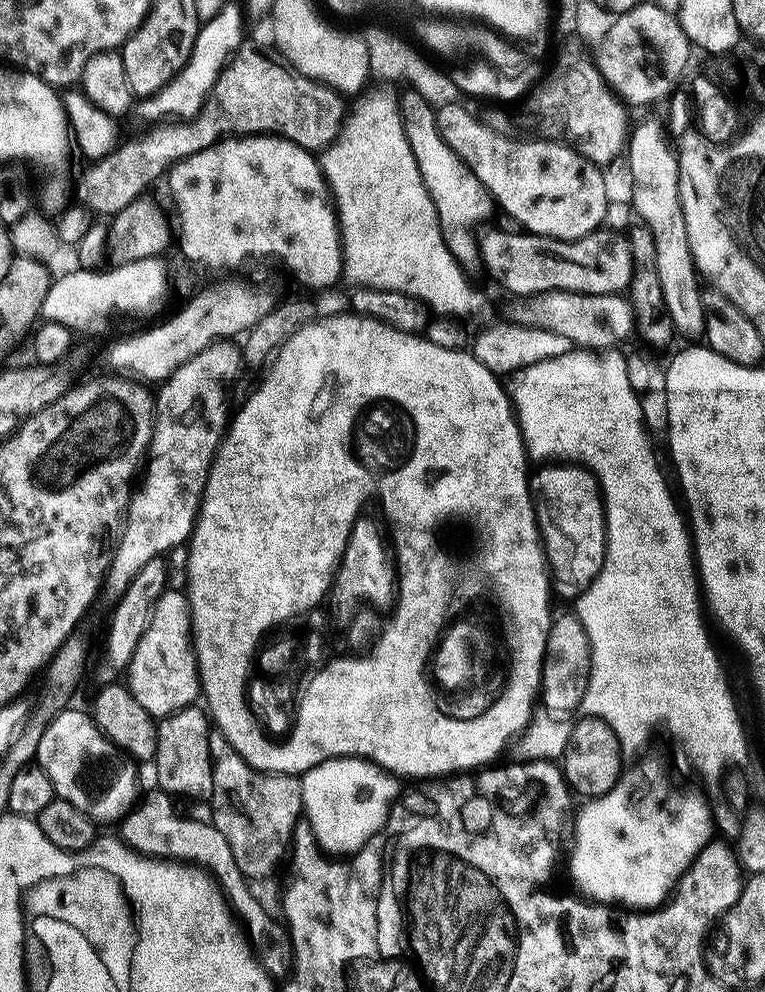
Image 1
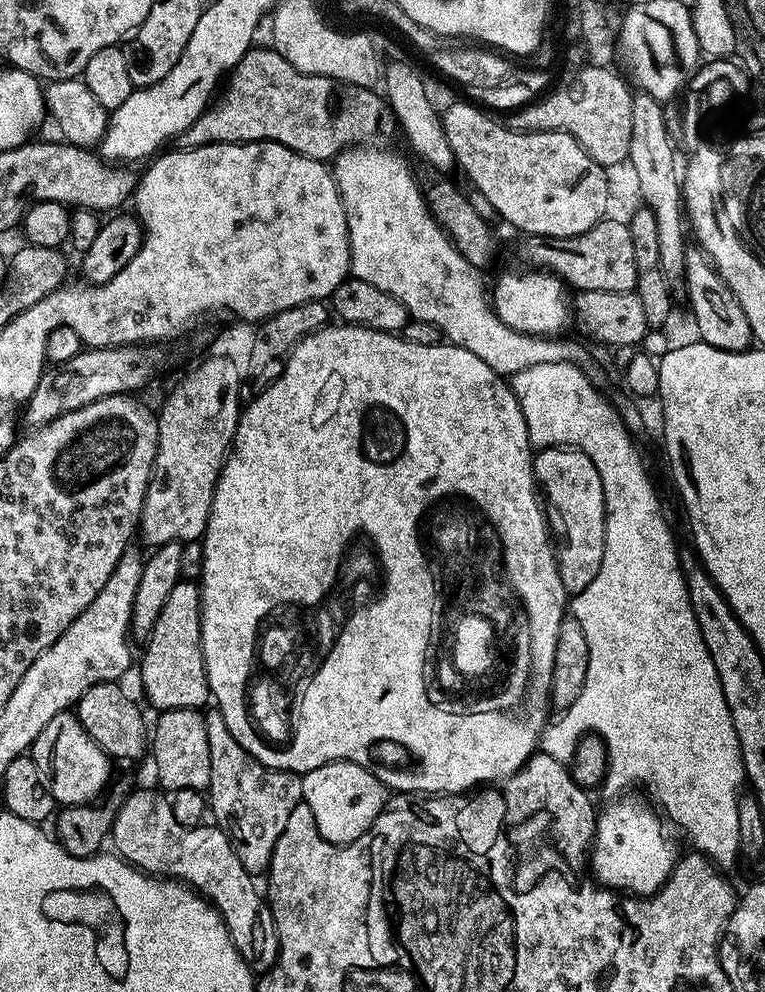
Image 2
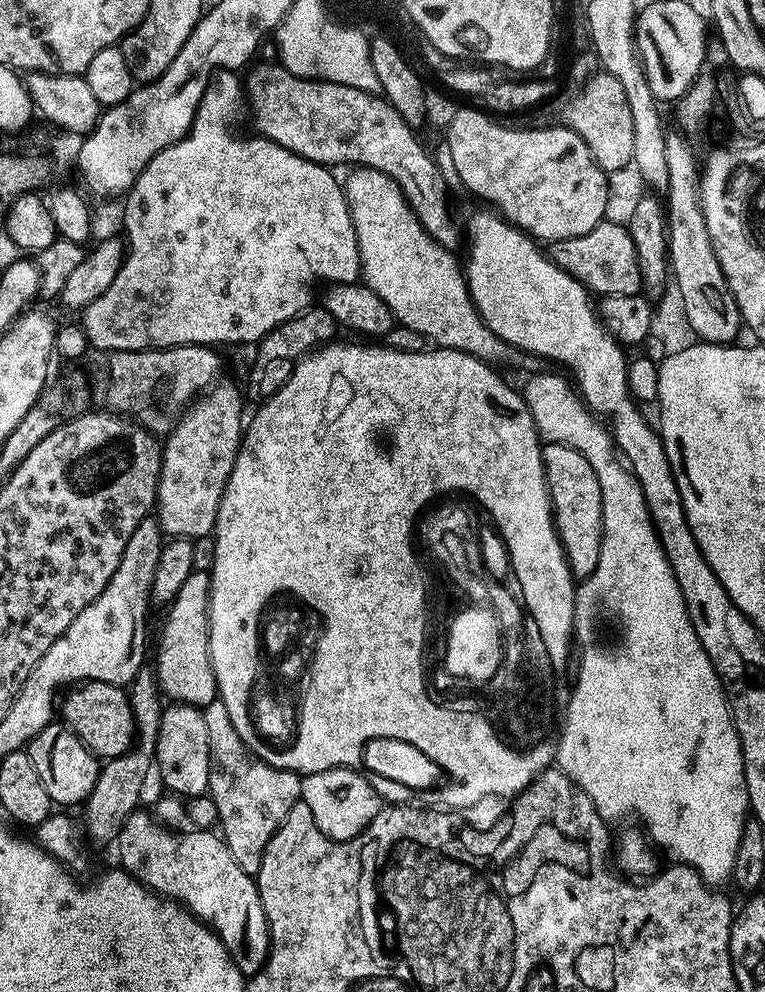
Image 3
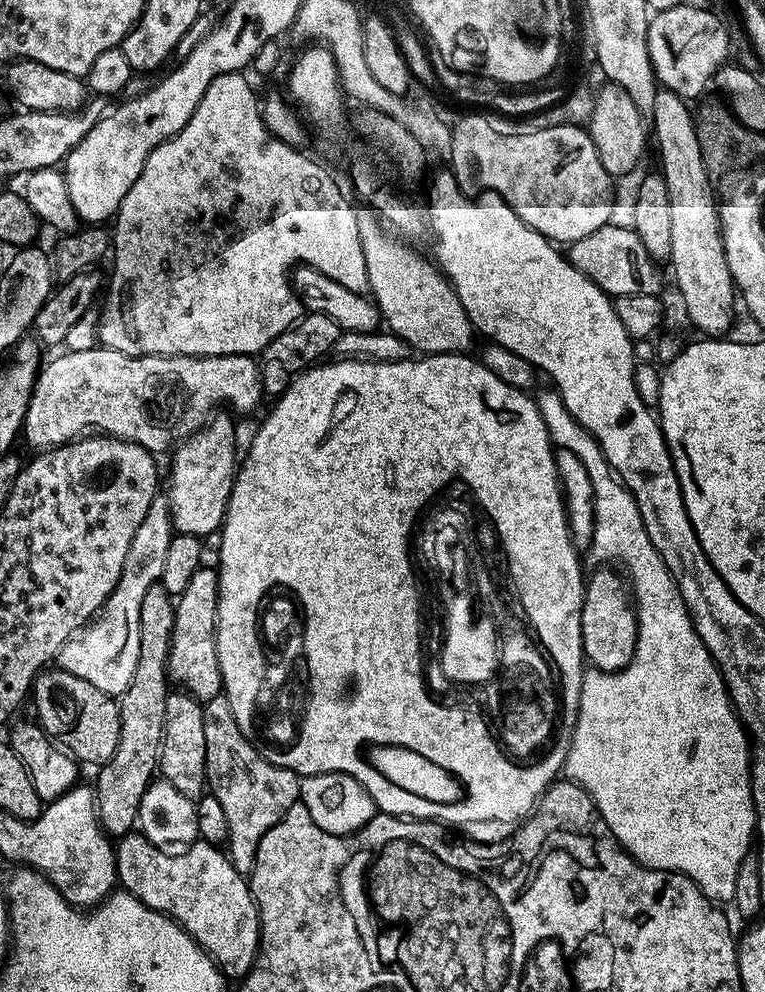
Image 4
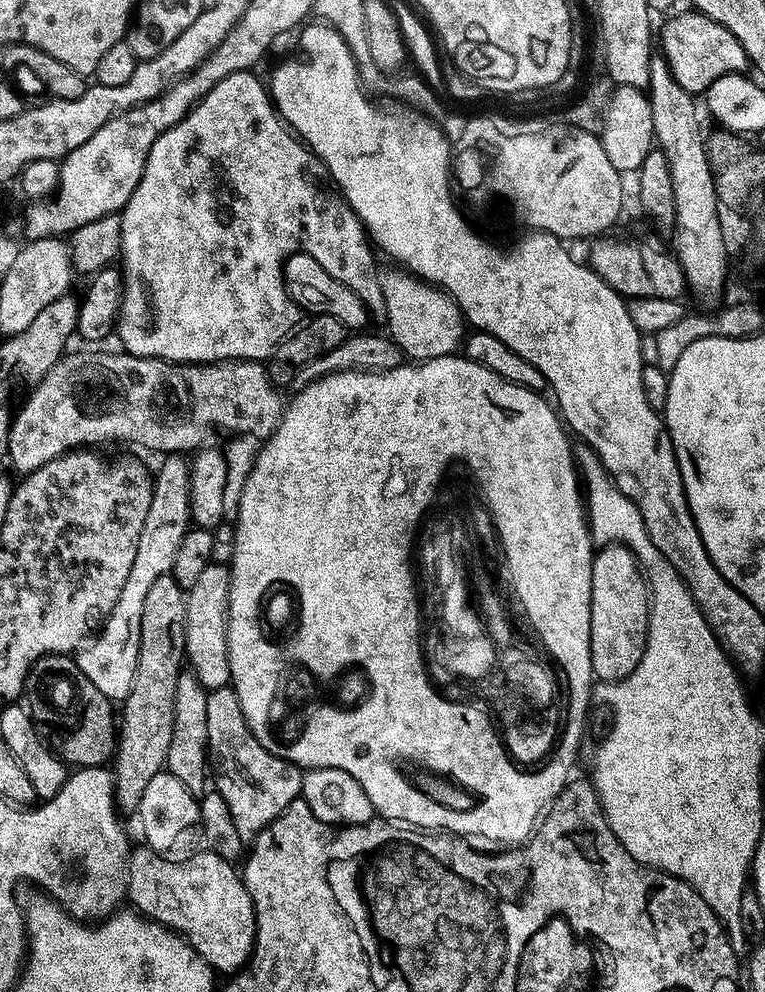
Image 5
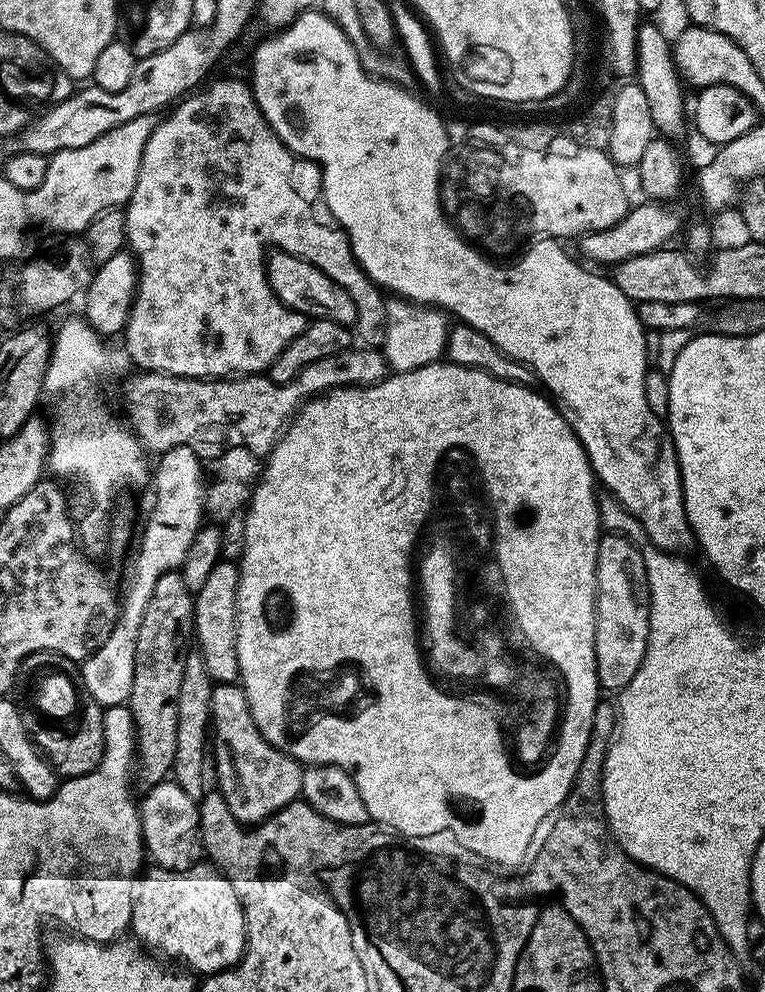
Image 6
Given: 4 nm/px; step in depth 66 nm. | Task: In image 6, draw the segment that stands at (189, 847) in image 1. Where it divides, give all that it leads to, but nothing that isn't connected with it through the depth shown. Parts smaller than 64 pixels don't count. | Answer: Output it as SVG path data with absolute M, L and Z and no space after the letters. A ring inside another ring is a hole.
M197 863L187 871L157 866L141 871L132 885L130 932L149 953L169 956L164 957L169 961L181 960L193 973L211 974L240 963L248 935L234 886L223 872L204 864Z

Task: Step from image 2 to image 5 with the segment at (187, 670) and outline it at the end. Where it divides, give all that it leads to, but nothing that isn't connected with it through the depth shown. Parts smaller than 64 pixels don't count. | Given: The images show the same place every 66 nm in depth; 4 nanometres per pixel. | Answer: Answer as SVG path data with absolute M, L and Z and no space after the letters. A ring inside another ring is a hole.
M210 563L202 570L202 578L186 589L184 609L184 655L187 667L200 680L205 690L229 687L232 675L228 661L228 591L230 568L228 564Z

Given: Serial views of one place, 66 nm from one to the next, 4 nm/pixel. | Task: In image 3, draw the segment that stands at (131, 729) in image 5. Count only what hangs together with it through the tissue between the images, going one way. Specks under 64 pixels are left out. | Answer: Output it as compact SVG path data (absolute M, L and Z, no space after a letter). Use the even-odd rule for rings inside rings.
M148 666L141 668L139 674L132 679L127 693L130 710L133 711L133 720L136 723L134 747L120 757L112 758L107 767L101 770L98 774L98 782L94 782L94 790L82 805L83 831L86 836L88 831L89 838L96 844L111 845L118 838L126 818L130 813L137 811L144 784L154 766L158 726L162 722L162 714L165 710L165 705L160 704L162 693L155 671Z

